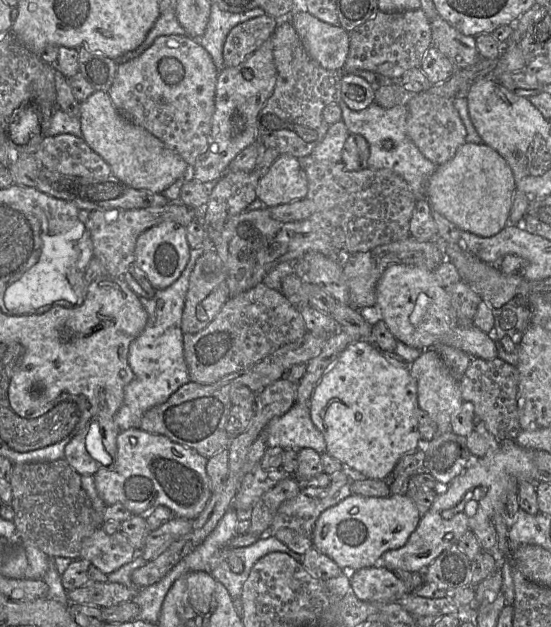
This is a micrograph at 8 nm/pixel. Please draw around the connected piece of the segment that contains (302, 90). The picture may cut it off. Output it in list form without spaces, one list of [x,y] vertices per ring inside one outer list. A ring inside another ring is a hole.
[[[289,19],[280,20],[271,38],[277,79],[272,95],[258,116],[260,140],[266,149],[273,148],[281,155],[290,154],[299,159],[310,155],[313,149],[321,143],[329,129],[329,124],[323,118],[323,109],[329,104],[338,104],[342,101],[341,79],[343,70],[330,71],[313,60],[305,50]]]

